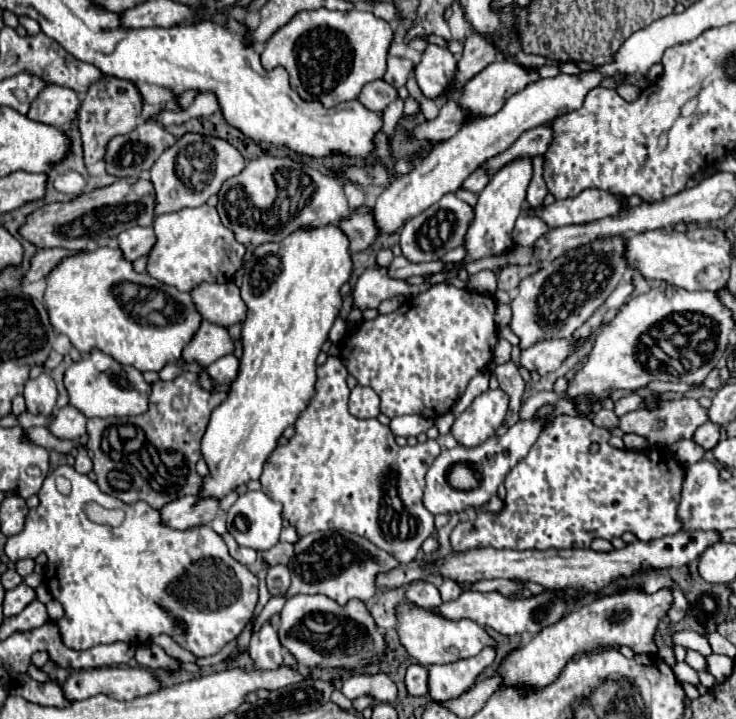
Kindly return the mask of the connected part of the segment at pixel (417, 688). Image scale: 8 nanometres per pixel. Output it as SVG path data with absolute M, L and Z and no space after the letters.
M411 664L405 674L405 684L411 696L427 694L427 668L421 664Z

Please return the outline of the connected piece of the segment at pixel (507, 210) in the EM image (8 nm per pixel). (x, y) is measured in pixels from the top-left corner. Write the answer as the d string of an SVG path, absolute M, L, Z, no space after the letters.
M523 158L523 160L515 160L515 162L507 164L495 176L491 176L489 184L479 194L477 204L473 208L473 222L469 226L469 234L465 234L465 244L463 244L467 250L465 260L481 260L487 256L501 256L509 250L509 246L513 244L511 232L513 232L517 216L523 210L525 192L527 192L531 174L533 174L531 158Z

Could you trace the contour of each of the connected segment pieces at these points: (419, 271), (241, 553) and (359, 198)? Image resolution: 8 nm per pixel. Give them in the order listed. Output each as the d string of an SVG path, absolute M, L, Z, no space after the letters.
M397 256L393 258L393 262L387 266L389 274L393 274L393 278L409 278L409 276L429 276L433 272L439 272L443 268L443 262L435 260L435 262L421 262L421 264L413 264L409 262L405 256Z
M229 532L223 534L223 540L225 540L227 548L229 548L229 554L231 554L237 562L241 562L243 566L251 566L251 564L257 560L257 552L251 550L251 548L241 548Z
M345 184L345 196L347 196L349 208L353 208L353 210L365 202L363 190L359 190L359 186L355 186L355 184Z

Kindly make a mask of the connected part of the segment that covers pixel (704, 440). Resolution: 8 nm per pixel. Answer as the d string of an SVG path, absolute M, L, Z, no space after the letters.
M713 422L699 426L693 434L693 442L699 444L701 448L705 448L705 450L711 450L719 442L719 426L715 426Z

